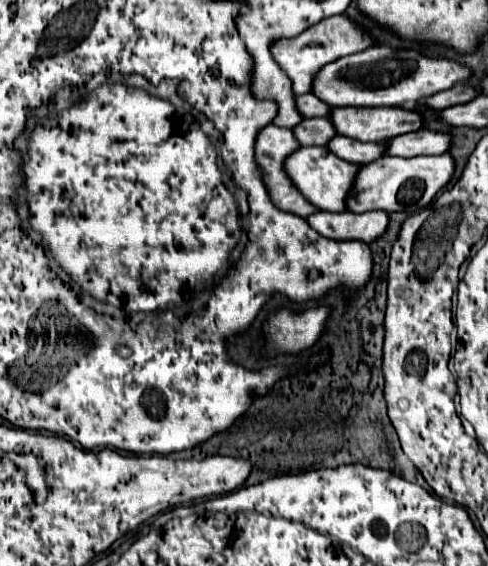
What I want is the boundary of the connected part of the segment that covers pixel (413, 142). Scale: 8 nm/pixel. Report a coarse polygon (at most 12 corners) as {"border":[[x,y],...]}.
{"border":[[419,129],[387,141],[387,155],[441,155],[453,135]]}

